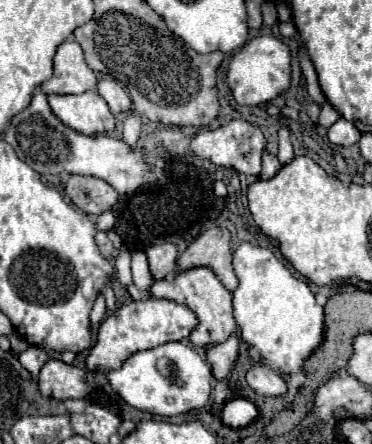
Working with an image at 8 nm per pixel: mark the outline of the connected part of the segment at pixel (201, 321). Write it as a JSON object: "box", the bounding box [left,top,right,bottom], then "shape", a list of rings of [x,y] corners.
{"box":[150,266,236,346],"shape":[[[208,266],[188,268],[188,270],[182,270],[182,272],[176,272],[172,278],[154,280],[152,286],[150,286],[150,296],[180,302],[196,314],[198,324],[188,336],[188,340],[194,346],[222,344],[236,330],[236,320],[234,320],[234,312],[232,312],[232,294],[224,288],[224,284],[216,278],[214,270],[208,268]]]}

